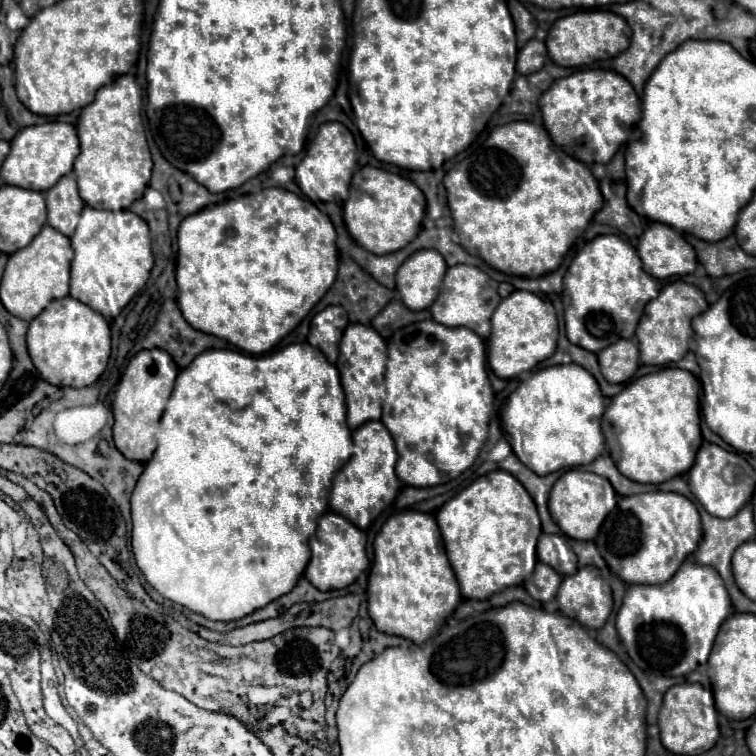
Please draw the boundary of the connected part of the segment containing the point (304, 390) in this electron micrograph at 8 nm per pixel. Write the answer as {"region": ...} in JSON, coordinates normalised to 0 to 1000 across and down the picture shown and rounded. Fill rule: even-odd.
{"region":[[[407,452],[388,454],[349,471],[333,471],[312,463],[272,463],[262,468],[251,484],[238,489],[214,553],[201,561],[206,593],[201,606],[189,611],[190,624],[175,651],[175,730],[193,770],[220,794],[267,812],[275,820],[294,823],[328,815],[331,810],[349,804],[368,788],[384,783],[410,741],[407,714],[418,704],[421,685],[434,672],[439,630],[463,606],[468,587],[466,574],[468,569],[458,561],[458,532],[450,511],[450,495],[444,484],[439,484],[431,471]]]}

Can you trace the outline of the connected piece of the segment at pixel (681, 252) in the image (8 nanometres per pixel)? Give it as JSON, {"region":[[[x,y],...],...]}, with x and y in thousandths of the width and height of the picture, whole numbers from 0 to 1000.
{"region":[[[865,294],[841,325],[849,354],[865,368],[886,368],[915,362],[921,354],[921,333],[902,310],[881,296]]]}

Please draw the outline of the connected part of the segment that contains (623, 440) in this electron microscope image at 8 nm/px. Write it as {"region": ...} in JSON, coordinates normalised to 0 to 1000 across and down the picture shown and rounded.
{"region":[[[882,484],[844,503],[833,504],[820,521],[808,526],[796,550],[796,574],[802,577],[810,608],[817,614],[817,622],[828,632],[849,640],[873,640],[915,619],[918,603],[929,587],[923,521],[926,505],[921,497],[915,497],[910,489]]]}

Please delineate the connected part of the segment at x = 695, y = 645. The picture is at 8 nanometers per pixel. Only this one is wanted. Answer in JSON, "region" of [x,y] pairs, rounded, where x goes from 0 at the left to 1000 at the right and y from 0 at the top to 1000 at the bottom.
{"region":[[[905,743],[899,749],[899,754],[878,772],[831,775],[825,796],[823,796],[817,815],[815,815],[815,833],[820,839],[820,847],[823,847],[831,868],[852,889],[868,892],[868,894],[907,894],[923,878],[934,878],[937,865],[944,852],[944,844],[950,839],[950,831],[963,817],[966,804],[968,804],[966,788],[958,778],[955,765],[950,762],[950,757],[944,757],[944,751]]]}

